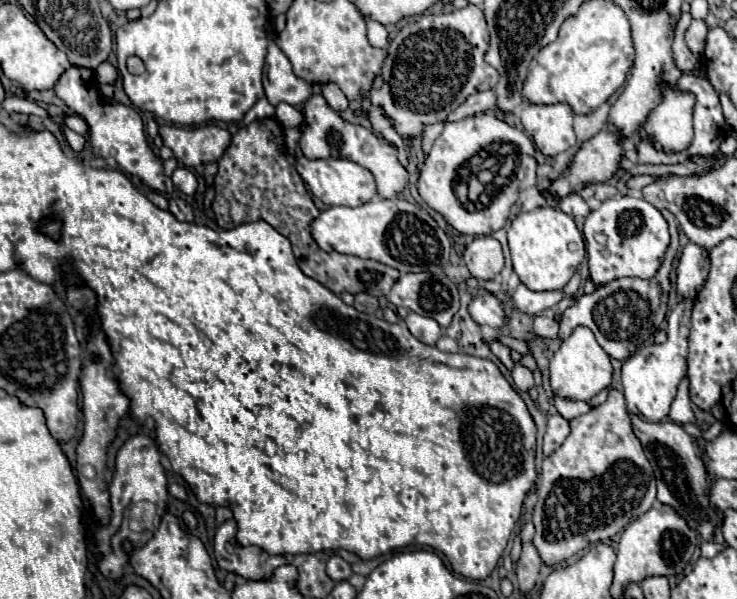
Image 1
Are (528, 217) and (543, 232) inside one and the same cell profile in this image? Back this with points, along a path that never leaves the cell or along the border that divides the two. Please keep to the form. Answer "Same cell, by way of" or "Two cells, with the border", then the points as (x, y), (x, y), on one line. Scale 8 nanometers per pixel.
Same cell, by way of (540, 234)

